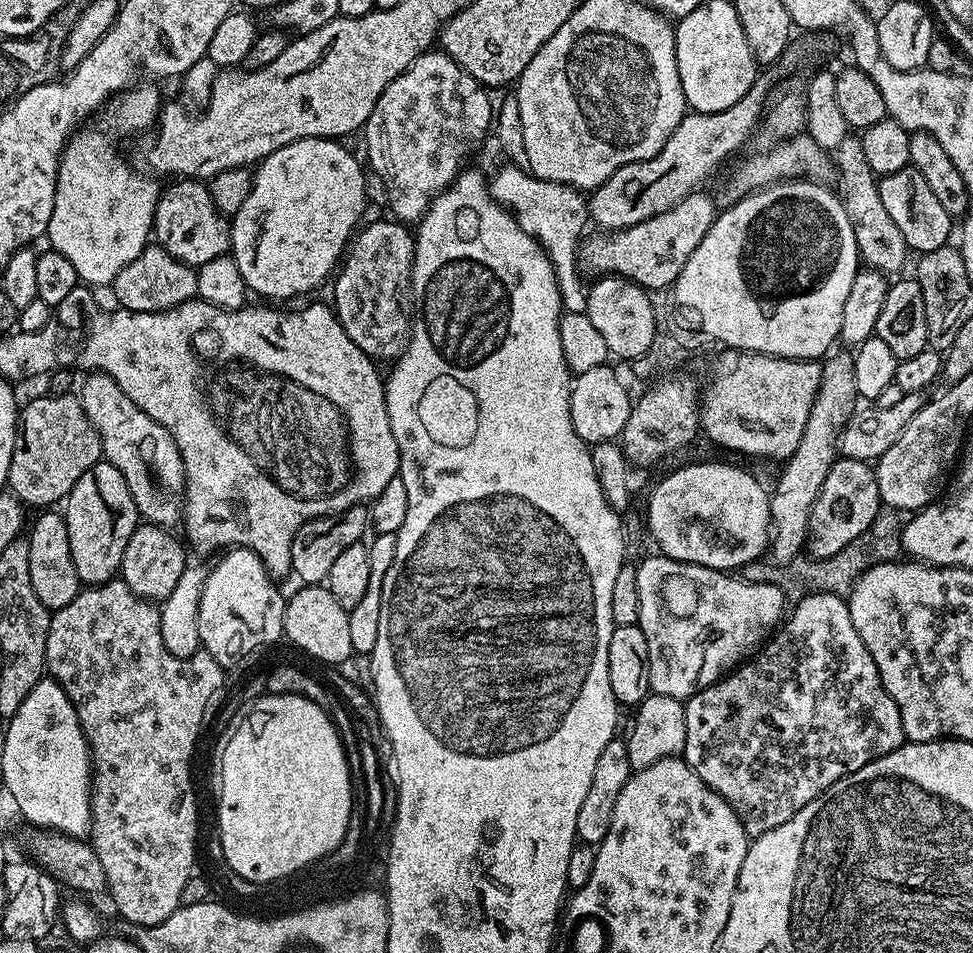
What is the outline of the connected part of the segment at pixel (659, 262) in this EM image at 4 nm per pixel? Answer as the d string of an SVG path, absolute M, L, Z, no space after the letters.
M704 190L691 192L682 198L682 202L670 206L670 210L646 218L646 222L638 222L629 228L604 230L596 234L600 236L589 235L578 249L579 267L583 271L585 268L592 278L623 276L645 290L671 289L678 274L682 274L682 266L690 262L690 254L698 250L698 242L706 238L706 230L710 230L717 215L718 208L711 195L708 197Z

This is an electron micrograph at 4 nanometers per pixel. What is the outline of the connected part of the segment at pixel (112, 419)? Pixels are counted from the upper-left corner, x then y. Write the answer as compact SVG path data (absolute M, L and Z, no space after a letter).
M95 370L85 376L88 377L78 384L80 405L98 434L103 459L126 478L137 513L147 523L175 529L184 514L184 463L174 438L162 425L154 422L150 414L134 406L134 402L126 398L126 390L122 390L114 378Z

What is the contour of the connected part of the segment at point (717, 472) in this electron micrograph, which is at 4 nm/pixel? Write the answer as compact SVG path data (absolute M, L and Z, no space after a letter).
M708 460L705 464L688 464L673 476L658 481L656 489L649 494L648 528L660 547L657 549L671 560L707 568L740 570L769 551L772 534L769 499L769 489L764 489L746 469L736 464L719 464L716 460Z

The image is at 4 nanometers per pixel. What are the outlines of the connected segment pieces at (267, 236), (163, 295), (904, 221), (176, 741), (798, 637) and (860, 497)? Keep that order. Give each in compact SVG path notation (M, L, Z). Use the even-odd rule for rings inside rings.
M315 136L290 142L282 150L274 150L265 160L255 165L252 189L246 202L231 217L232 247L230 255L238 262L249 293L269 296L269 301L288 300L303 292L312 292L324 279L337 271L367 204L365 169L343 148L336 138Z
M159 246L144 248L142 254L127 264L110 285L110 291L120 303L117 305L126 312L161 312L187 300L197 299L197 290L196 269L178 262L178 258Z
M914 167L894 170L894 174L879 177L878 194L882 198L882 206L886 206L886 214L898 225L898 230L906 238L909 249L913 253L923 254L930 250L938 250L949 243L948 235L952 232L954 217L942 207L930 190L926 178Z
M122 579L107 580L105 584L93 584L85 587L66 606L52 612L50 630L46 638L47 675L57 680L67 696L67 703L76 704L75 723L82 726L88 739L88 748L92 752L92 827L90 829L90 843L98 854L98 862L102 862L102 870L106 872L108 883L107 895L112 895L116 908L124 920L132 924L140 924L141 929L153 928L155 924L166 922L170 914L174 914L181 907L182 886L192 875L196 864L196 792L192 789L192 751L196 748L196 739L200 736L200 727L204 724L204 711L208 708L208 699L220 688L224 680L225 669L213 658L209 652L199 650L192 657L185 660L176 658L162 642L161 627L159 625L160 609L155 603L142 600L126 586Z
M812 592L809 596L795 601L793 608L796 609L793 610L792 617L790 612L779 631L755 655L733 668L723 680L711 684L706 690L684 701L686 746L682 759L694 770L694 774L698 774L698 778L702 778L702 782L706 782L706 786L710 786L722 798L726 798L726 802L736 811L744 832L750 838L766 834L766 830L774 830L774 826L782 826L782 822L790 822L790 818L794 818L794 814L798 814L802 806L818 798L834 782L838 782L843 776L862 770L862 766L866 766L870 761L890 754L906 740L898 706L882 686L878 666L874 666L874 658L870 658L870 650L866 650L862 638L858 638L858 630L854 630L847 599L834 592Z
M838 458L830 474L826 474L826 482L822 482L822 490L810 510L807 551L817 560L838 554L842 546L854 542L854 538L874 522L881 507L875 467L866 460Z

